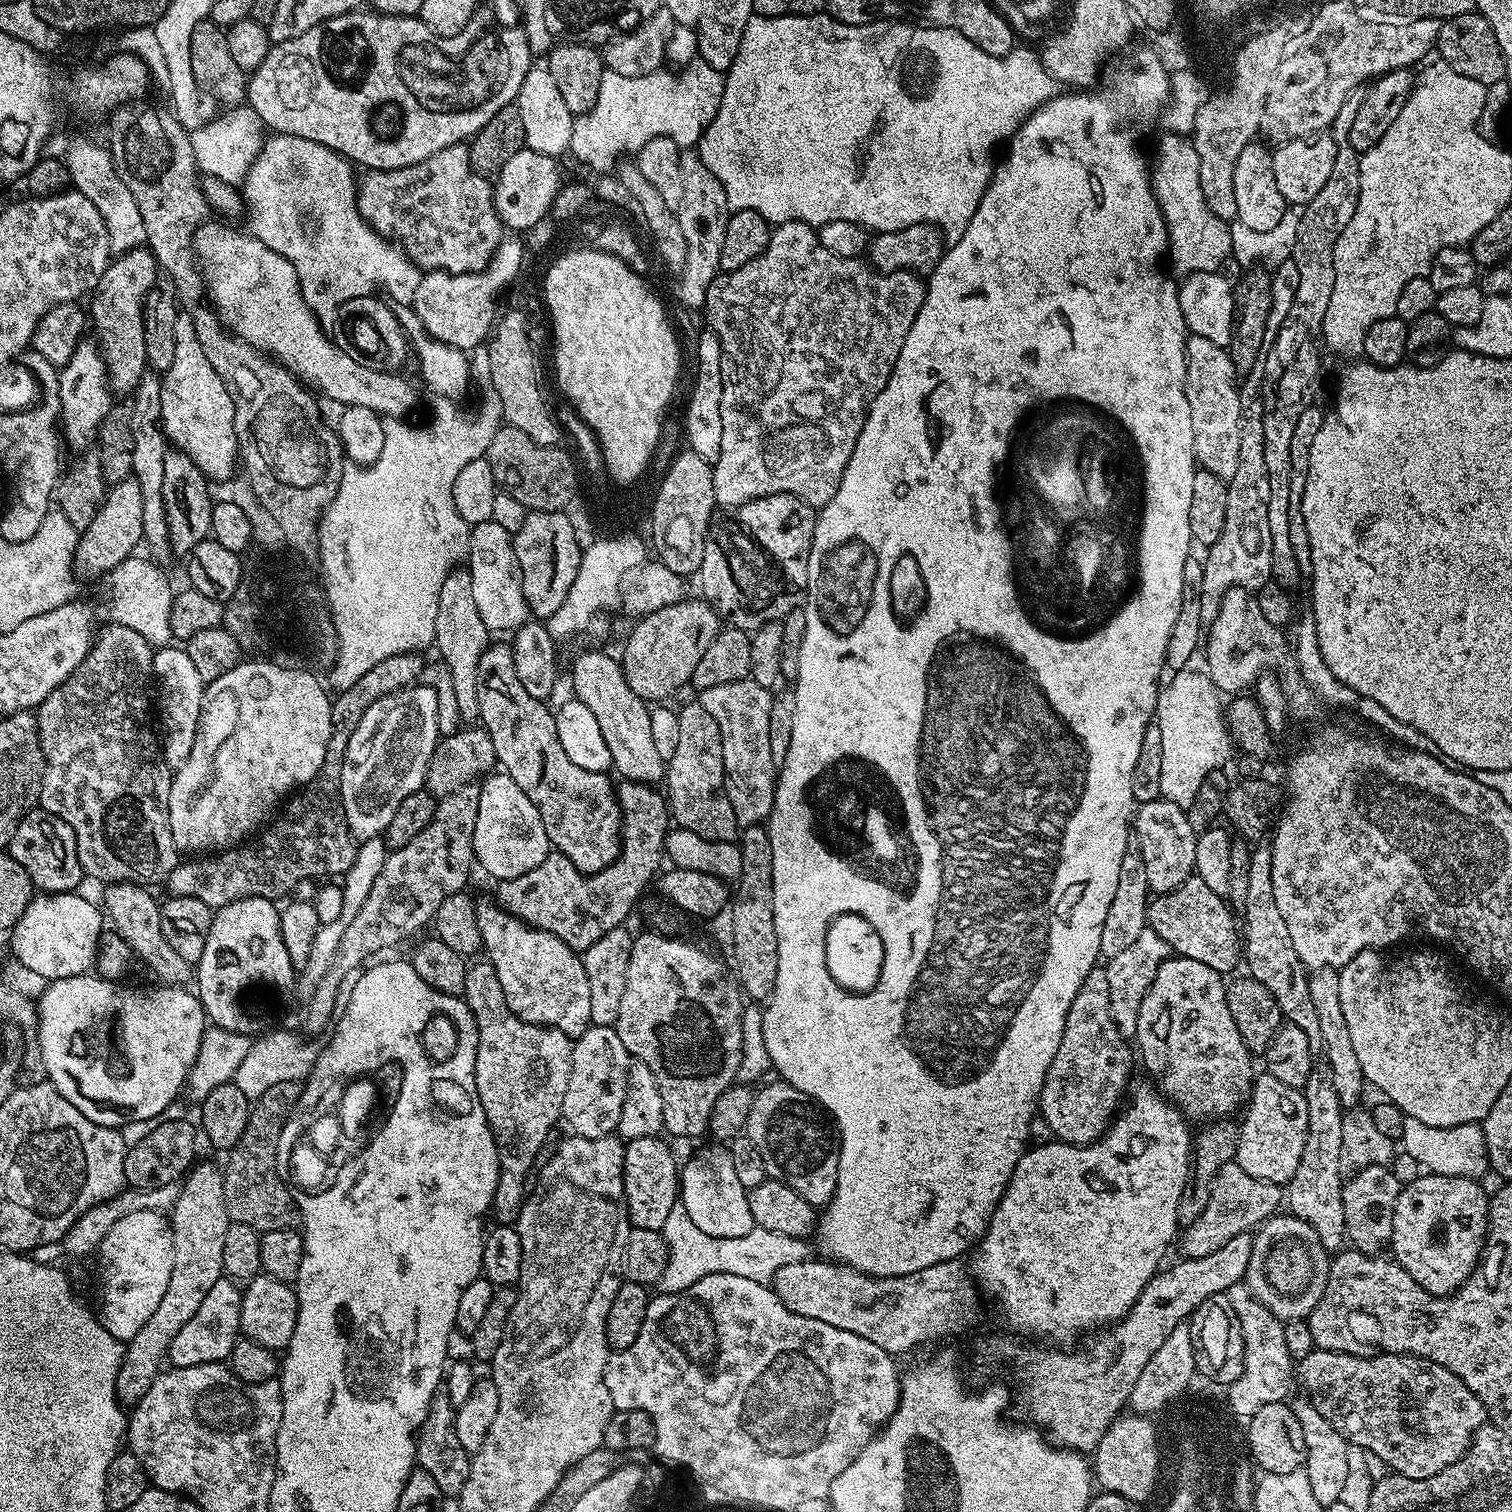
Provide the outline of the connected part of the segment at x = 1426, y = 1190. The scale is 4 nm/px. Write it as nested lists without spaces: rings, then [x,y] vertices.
[[[1420,1174],[1417,1180],[1412,1180],[1401,1187],[1396,1205],[1394,1206],[1394,1222],[1392,1223],[1392,1239],[1390,1241],[1391,1255],[1396,1263],[1402,1265],[1406,1270],[1406,1274],[1410,1274],[1410,1278],[1414,1278],[1414,1282],[1418,1282],[1418,1286],[1422,1286],[1432,1296],[1451,1296],[1457,1292],[1467,1281],[1470,1274],[1474,1271],[1480,1262],[1480,1254],[1484,1250],[1484,1240],[1488,1237],[1488,1201],[1489,1193],[1484,1193],[1484,1188],[1480,1185],[1479,1179],[1470,1176],[1434,1176],[1431,1174]]]

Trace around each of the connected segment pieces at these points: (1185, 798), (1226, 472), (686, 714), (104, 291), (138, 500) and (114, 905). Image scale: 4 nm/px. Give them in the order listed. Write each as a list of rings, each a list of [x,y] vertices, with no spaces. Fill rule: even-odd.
[[[1180,670],[1172,681],[1159,689],[1156,697],[1156,715],[1154,722],[1162,734],[1162,797],[1174,802],[1179,808],[1187,810],[1190,802],[1194,802],[1203,780],[1212,771],[1224,766],[1228,755],[1234,752],[1234,741],[1228,734],[1226,708],[1220,699],[1221,693],[1203,671]]]
[[[1189,335],[1184,344],[1186,354],[1186,382],[1184,393],[1190,402],[1190,418],[1194,426],[1194,450],[1197,465],[1210,474],[1218,474],[1225,482],[1234,478],[1240,469],[1240,426],[1242,404],[1236,389],[1238,373],[1228,348],[1214,346],[1201,336]]]
[[[692,702],[679,709],[678,743],[674,746],[674,758],[666,761],[666,803],[675,827],[694,830],[702,838],[718,842],[733,842],[738,836],[734,818],[734,806],[726,794],[724,763],[722,762],[722,734],[718,722],[710,718],[699,702]]]
[[[143,246],[117,255],[102,274],[98,286],[90,293],[90,324],[91,327],[92,324],[96,327],[94,339],[100,345],[100,353],[108,371],[108,386],[113,393],[131,394],[148,368],[142,318],[144,299],[148,291],[156,285],[157,279],[156,258]]]
[[[120,478],[116,484],[107,489],[98,514],[94,514],[94,522],[79,533],[74,568],[84,576],[100,576],[111,573],[123,560],[128,559],[141,547],[144,539],[142,530],[142,489],[138,482],[131,478]]]
[[[112,882],[105,888],[108,889],[104,892],[102,908],[106,913],[106,920],[111,931],[123,938],[139,959],[141,956],[142,959],[148,960],[153,974],[160,979],[157,981],[161,985],[187,985],[193,979],[194,966],[190,962],[186,962],[186,958],[181,958],[174,951],[174,946],[170,946],[170,942],[166,942],[166,934],[162,934],[164,920],[160,917],[160,904],[148,893],[149,889],[143,884],[127,882]]]

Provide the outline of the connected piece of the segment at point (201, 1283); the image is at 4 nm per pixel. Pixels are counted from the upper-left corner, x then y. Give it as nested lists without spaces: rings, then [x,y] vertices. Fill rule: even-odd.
[[[193,1163],[188,1169],[186,1177],[180,1184],[180,1193],[170,1209],[170,1223],[172,1225],[172,1241],[174,1242],[174,1270],[170,1270],[170,1283],[166,1286],[166,1294],[162,1294],[162,1302],[150,1314],[146,1326],[134,1334],[132,1340],[127,1341],[124,1349],[124,1361],[118,1370],[118,1382],[116,1383],[116,1399],[121,1405],[134,1406],[150,1390],[154,1378],[159,1376],[168,1360],[168,1351],[178,1338],[178,1330],[194,1318],[198,1306],[202,1306],[206,1294],[210,1294],[210,1286],[218,1282],[224,1276],[222,1266],[222,1245],[226,1243],[226,1230],[229,1226],[228,1211],[226,1210],[226,1198],[224,1197],[224,1173],[219,1167],[212,1164]]]

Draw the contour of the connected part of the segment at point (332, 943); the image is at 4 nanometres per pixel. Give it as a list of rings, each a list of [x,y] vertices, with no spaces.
[[[380,838],[363,841],[357,847],[354,864],[342,877],[342,887],[344,889],[342,912],[338,914],[338,918],[334,918],[334,922],[321,924],[318,934],[314,934],[314,946],[310,946],[310,958],[306,958],[306,962],[299,969],[295,991],[299,995],[302,994],[301,997],[312,996],[318,982],[322,982],[322,974],[326,974],[326,969],[330,966],[330,961],[334,958],[335,951],[338,950],[338,942],[342,938],[346,926],[350,926],[350,922],[354,922],[358,910],[362,910],[362,902],[366,902],[366,897],[370,894],[370,886],[374,886],[374,878],[378,878],[378,874],[382,874],[382,866],[386,862],[389,851],[388,845]]]

